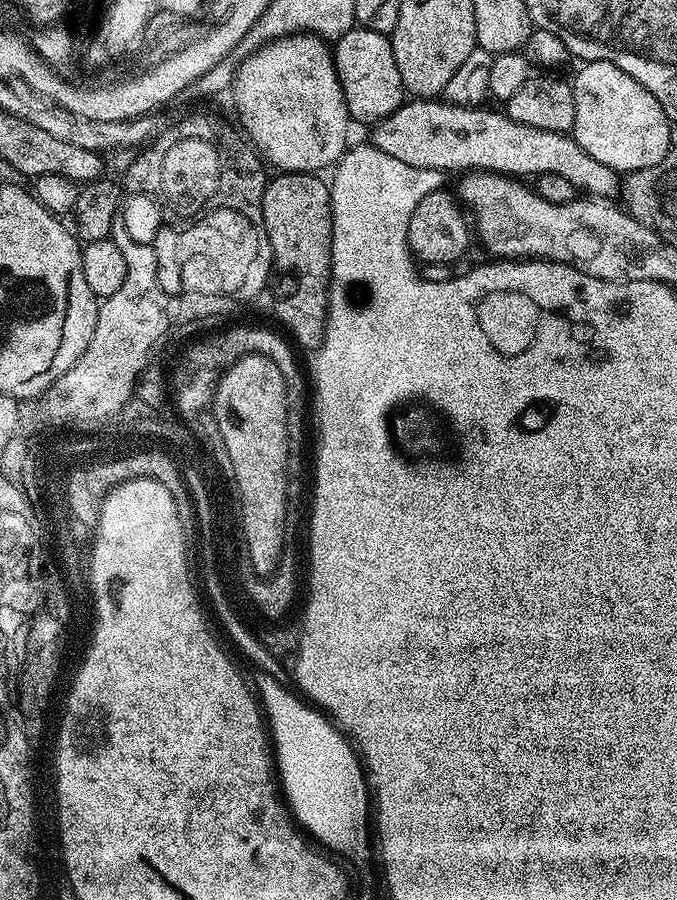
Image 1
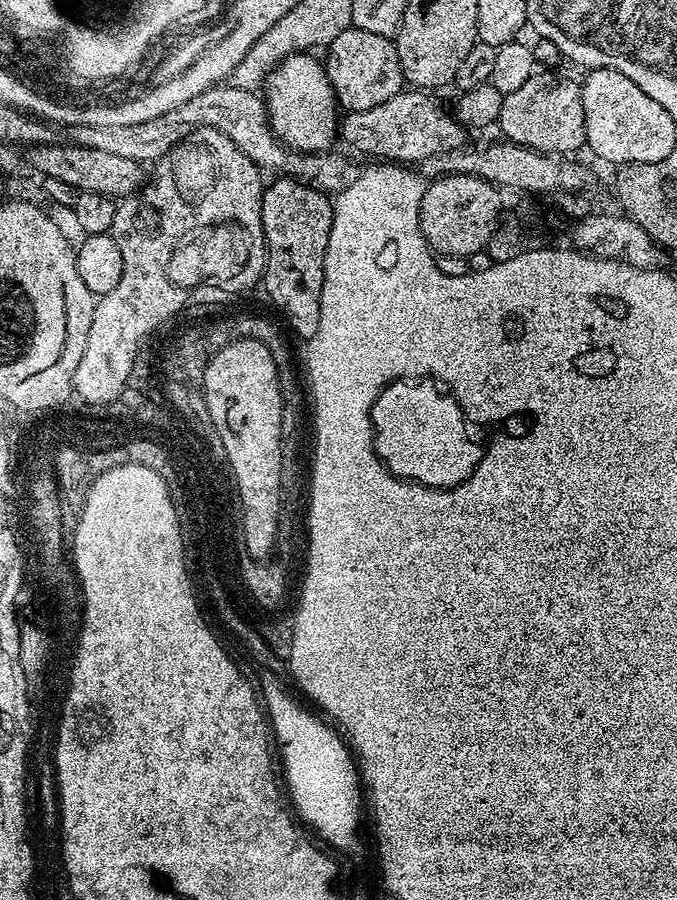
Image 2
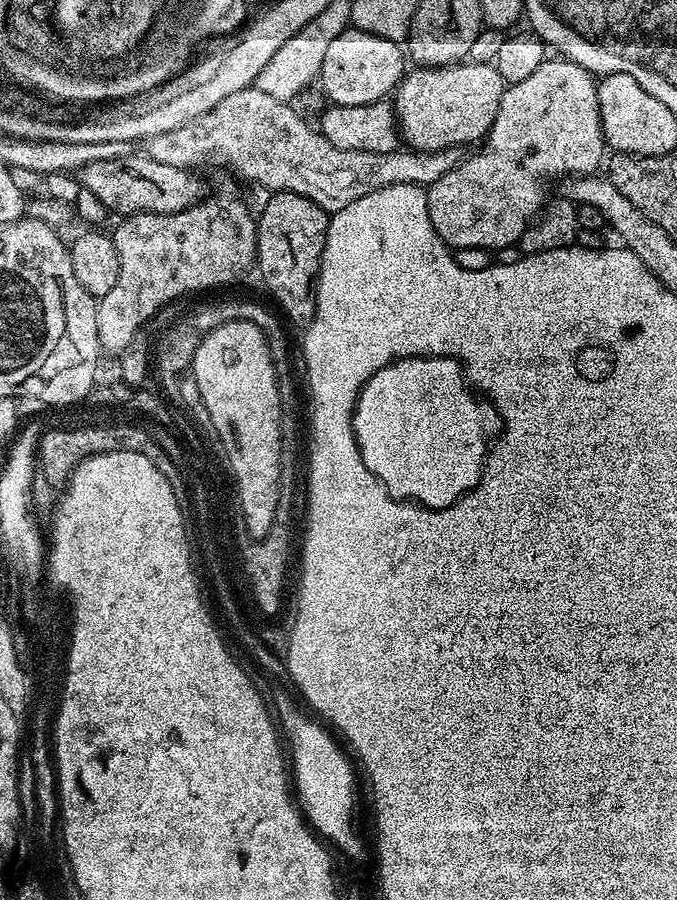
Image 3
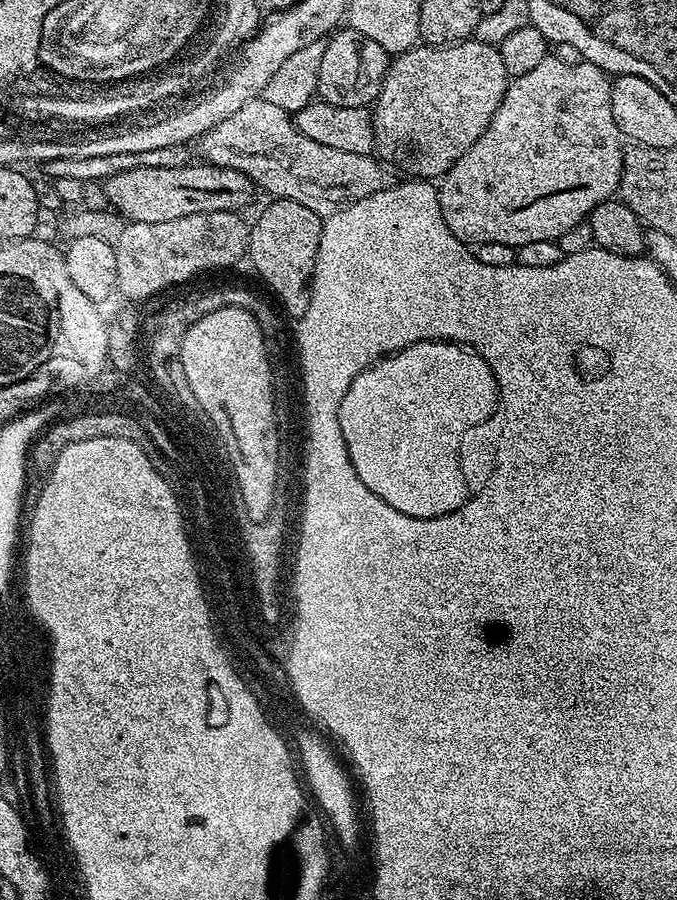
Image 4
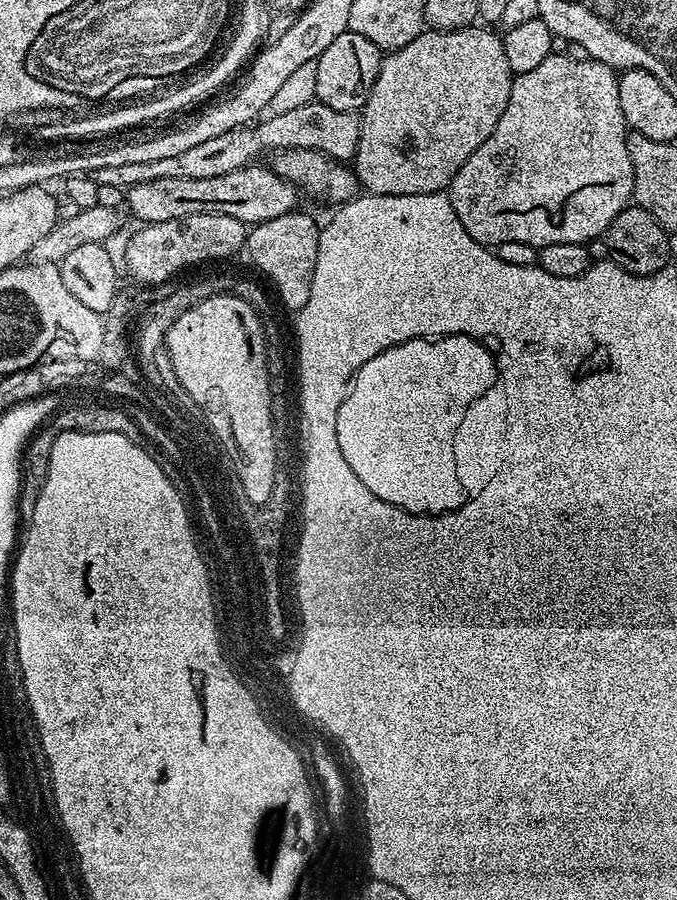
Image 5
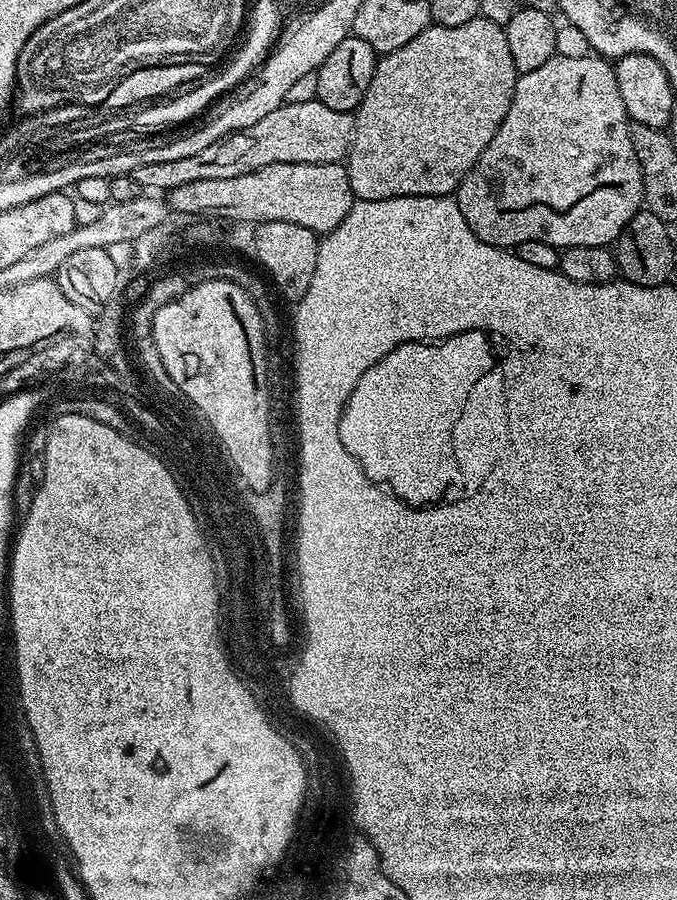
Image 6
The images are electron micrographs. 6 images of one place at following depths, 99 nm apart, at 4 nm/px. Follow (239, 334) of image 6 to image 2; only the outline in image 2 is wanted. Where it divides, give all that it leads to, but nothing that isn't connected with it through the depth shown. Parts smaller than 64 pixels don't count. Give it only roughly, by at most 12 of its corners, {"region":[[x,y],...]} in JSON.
{"region":[[257,340],[204,371],[252,556],[276,533],[280,373]]}

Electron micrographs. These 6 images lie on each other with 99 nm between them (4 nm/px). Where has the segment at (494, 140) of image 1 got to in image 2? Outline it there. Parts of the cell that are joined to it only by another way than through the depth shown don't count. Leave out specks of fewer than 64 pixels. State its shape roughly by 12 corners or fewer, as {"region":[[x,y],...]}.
{"region":[[401,90],[338,128],[354,151],[416,166],[465,147],[465,125]]}

